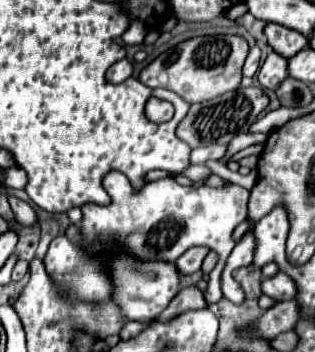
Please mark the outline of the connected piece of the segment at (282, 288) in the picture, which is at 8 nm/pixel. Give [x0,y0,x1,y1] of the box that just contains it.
[263,272,299,302]

